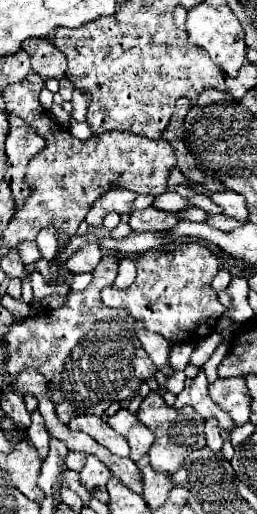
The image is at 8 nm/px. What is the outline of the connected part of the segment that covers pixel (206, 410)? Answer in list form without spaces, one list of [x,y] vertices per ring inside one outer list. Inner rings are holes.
[[[202,369],[192,380],[192,384],[184,388],[176,398],[174,408],[184,408],[184,406],[192,406],[202,418],[216,416],[222,430],[228,430],[228,432],[234,430],[232,418],[228,418],[228,414],[224,414],[224,410],[220,410],[220,406],[216,406],[216,402],[212,402],[212,398],[208,396],[208,381]]]

